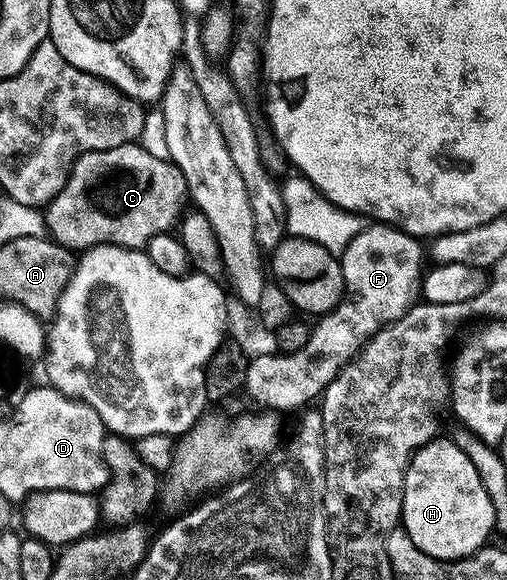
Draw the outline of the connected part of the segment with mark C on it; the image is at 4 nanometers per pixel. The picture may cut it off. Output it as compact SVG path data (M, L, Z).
M130 143L83 153L78 161L73 162L63 191L59 191L59 195L49 202L44 214L52 240L70 251L84 251L93 245L118 245L124 249L144 250L155 235L170 232L181 221L186 212L185 203L187 205L189 200L187 180L179 166L169 159L149 155L140 143Z

